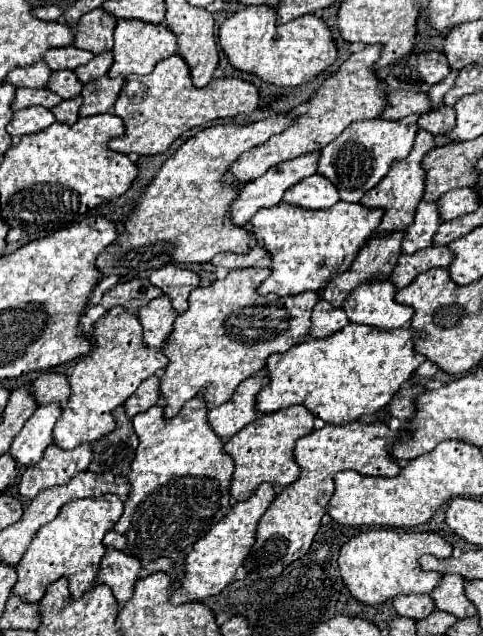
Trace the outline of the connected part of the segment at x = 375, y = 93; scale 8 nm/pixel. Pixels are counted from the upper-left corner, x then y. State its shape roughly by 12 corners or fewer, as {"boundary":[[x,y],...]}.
{"boundary":[[367,45],[327,77],[309,111],[245,151],[223,183],[261,177],[323,149],[353,121],[379,117],[385,91]]}

